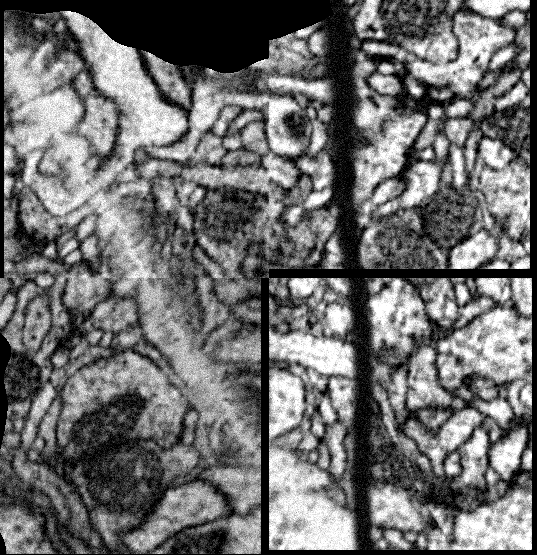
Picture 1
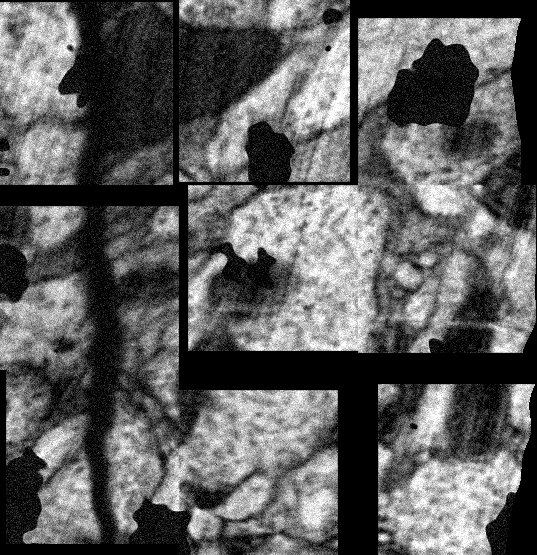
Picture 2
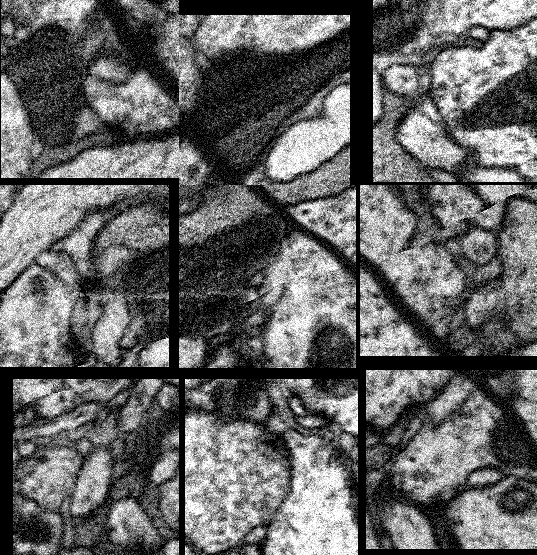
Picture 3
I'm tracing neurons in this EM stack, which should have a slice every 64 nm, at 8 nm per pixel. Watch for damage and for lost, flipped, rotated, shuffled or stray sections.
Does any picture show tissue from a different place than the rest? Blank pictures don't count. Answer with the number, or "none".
1

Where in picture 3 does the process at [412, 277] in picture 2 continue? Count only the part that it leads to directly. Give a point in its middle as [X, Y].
[479, 247]

